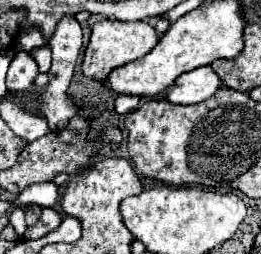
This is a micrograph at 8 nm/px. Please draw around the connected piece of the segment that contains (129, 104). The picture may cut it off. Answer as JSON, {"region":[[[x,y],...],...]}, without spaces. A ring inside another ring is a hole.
{"region":[[[116,97],[114,109],[116,109],[116,113],[120,113],[120,115],[128,115],[128,113],[134,111],[138,105],[140,105],[140,99],[138,99],[138,97]]]}

